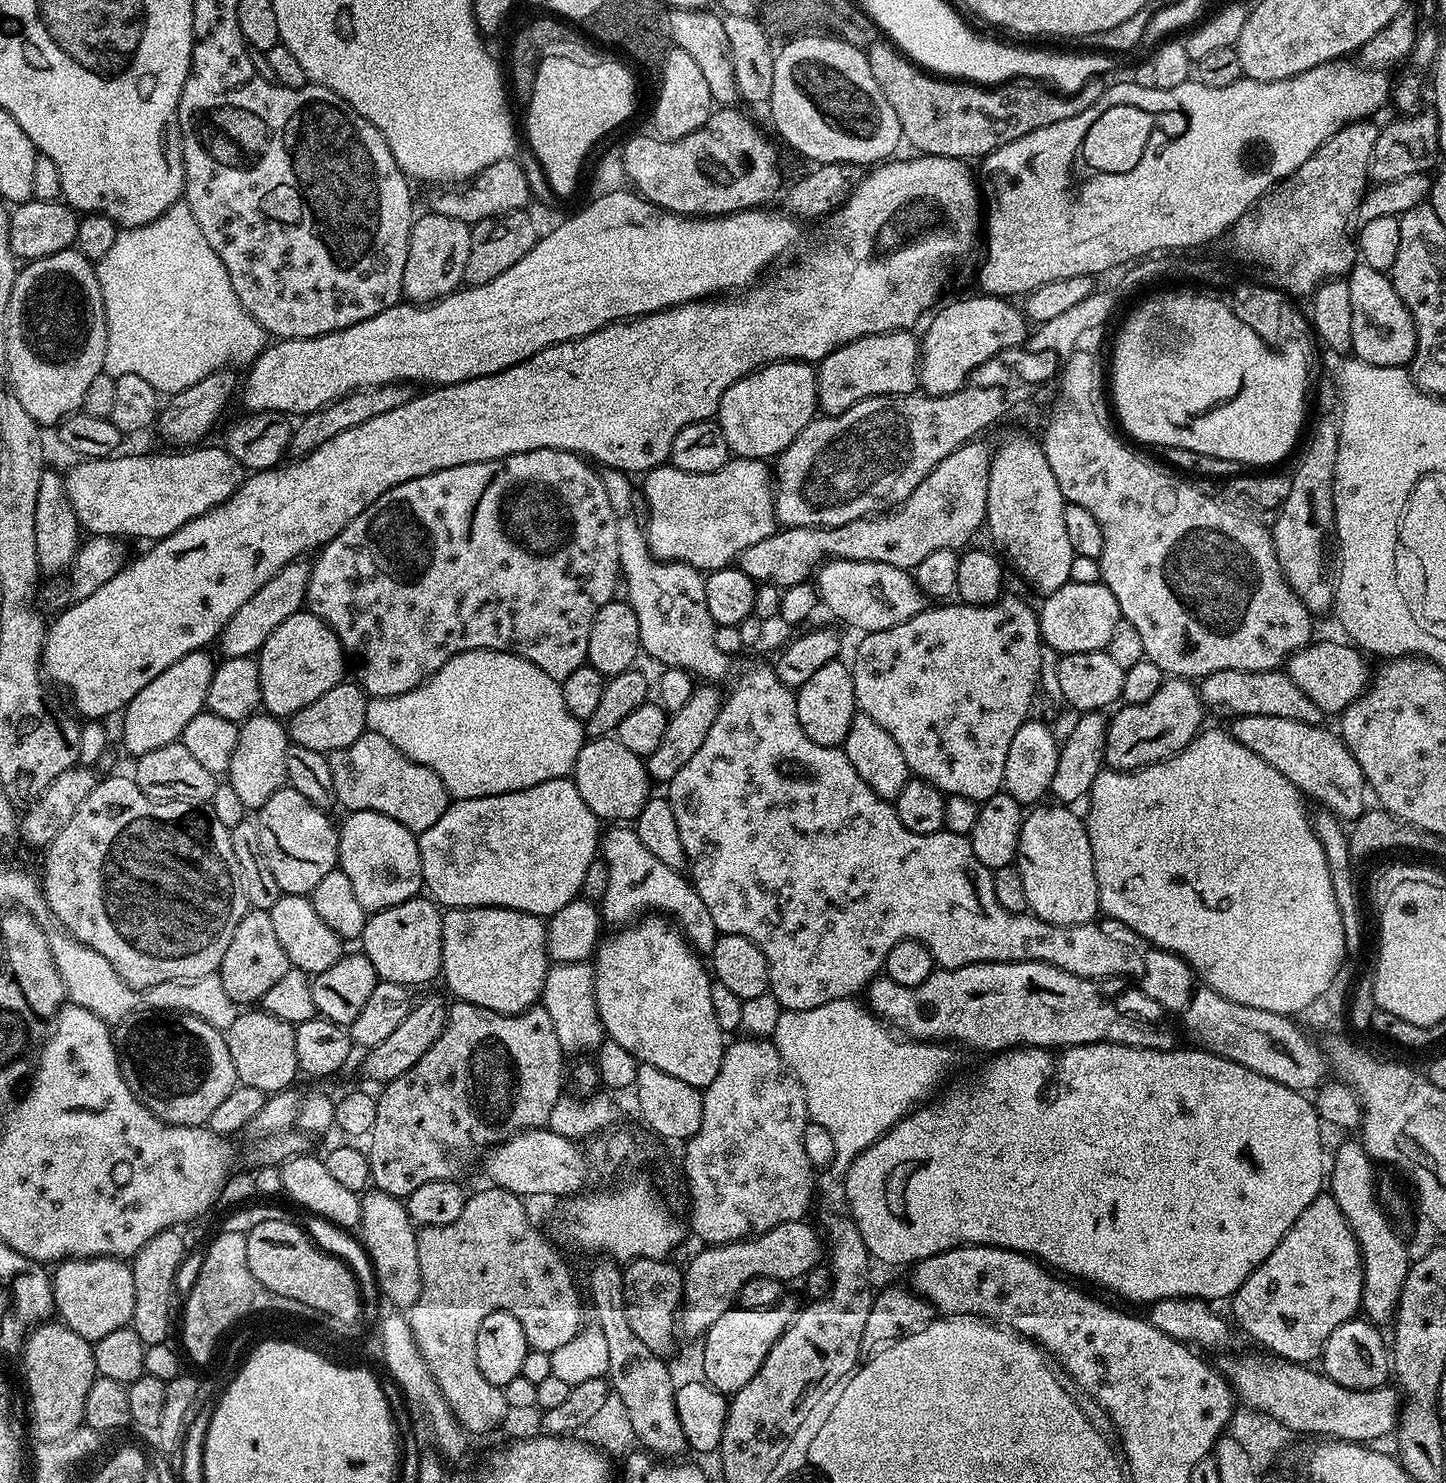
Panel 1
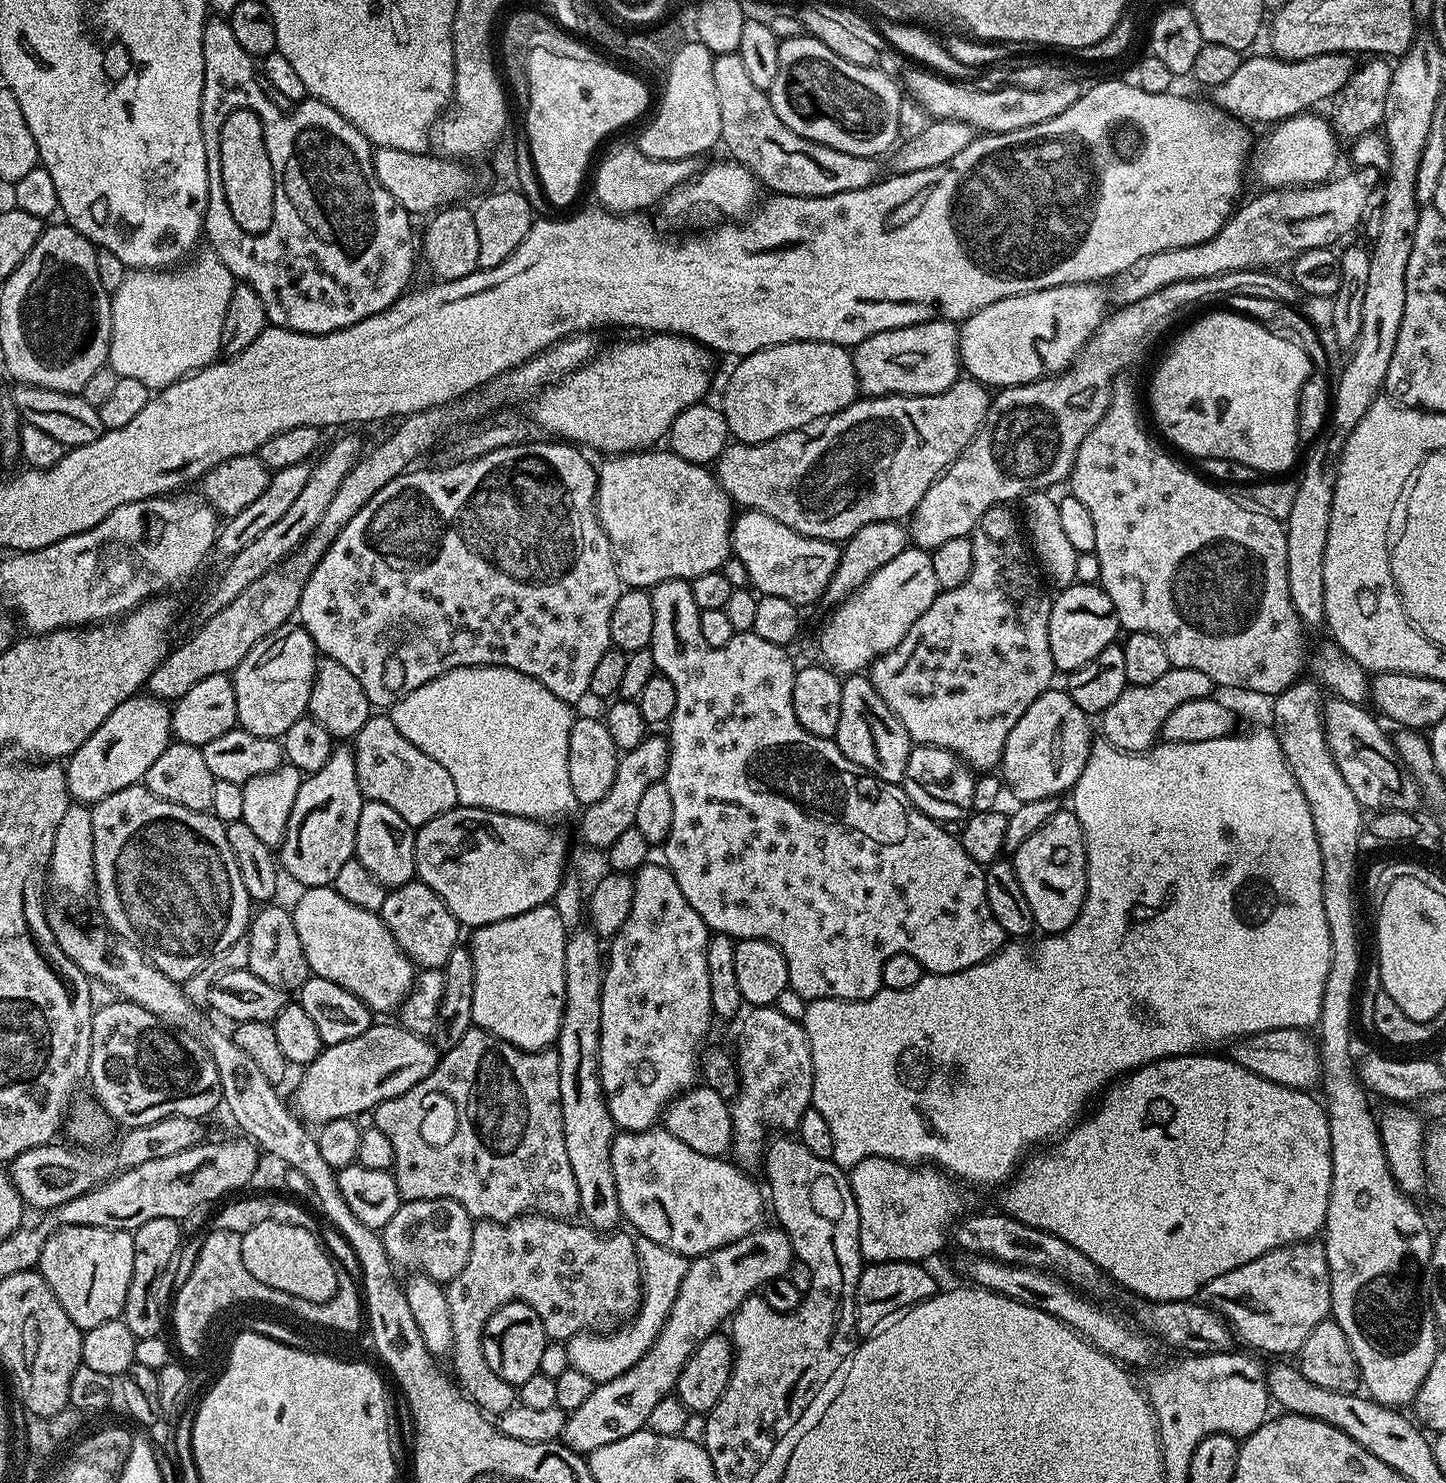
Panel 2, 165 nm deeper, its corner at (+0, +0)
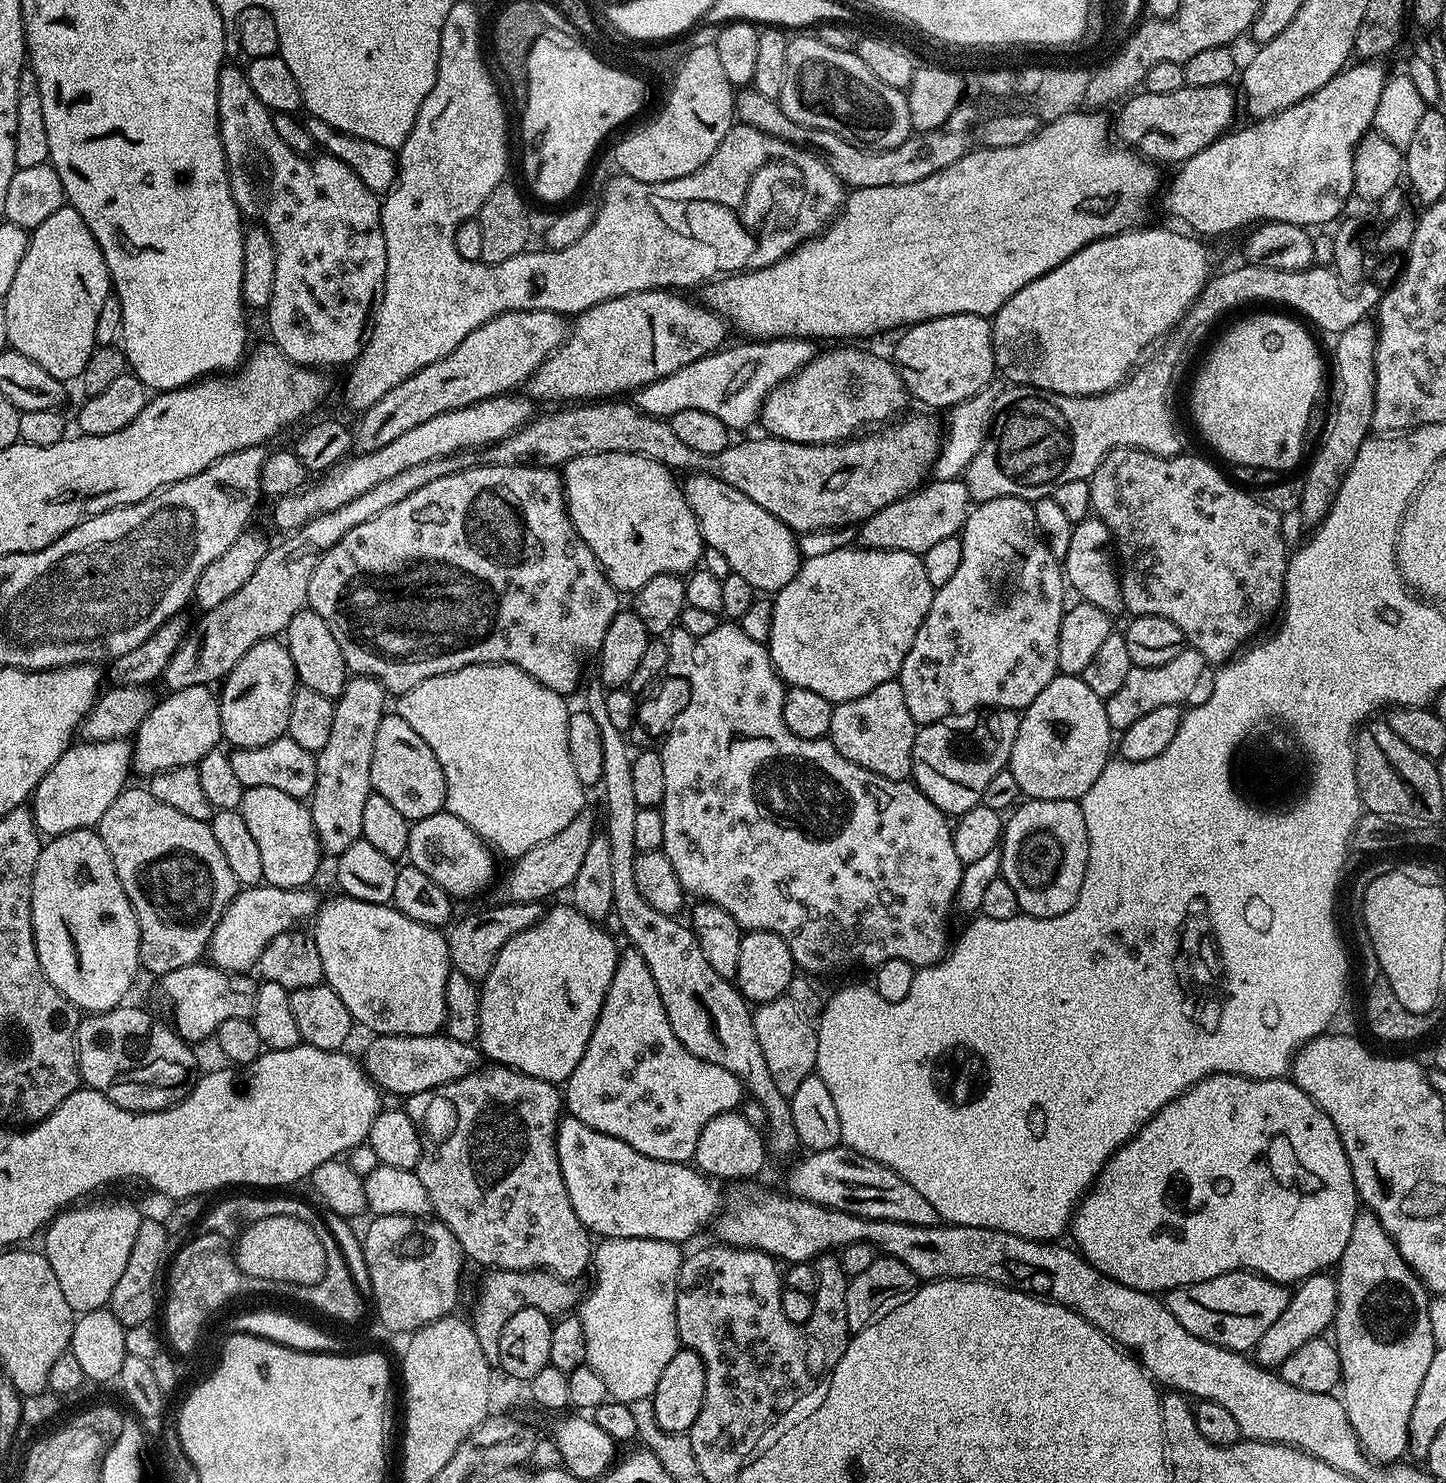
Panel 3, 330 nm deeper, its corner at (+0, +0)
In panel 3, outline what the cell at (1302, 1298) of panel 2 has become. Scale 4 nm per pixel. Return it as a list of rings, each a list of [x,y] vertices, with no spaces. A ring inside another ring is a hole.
[[[1251,1270],[1227,1272],[1206,1282],[1187,1284],[1181,1288],[1170,1288],[1166,1293],[1168,1309],[1198,1338],[1214,1342],[1232,1352],[1247,1353],[1260,1343],[1262,1334],[1278,1322],[1278,1314],[1286,1310],[1289,1289],[1276,1284],[1267,1276]]]

